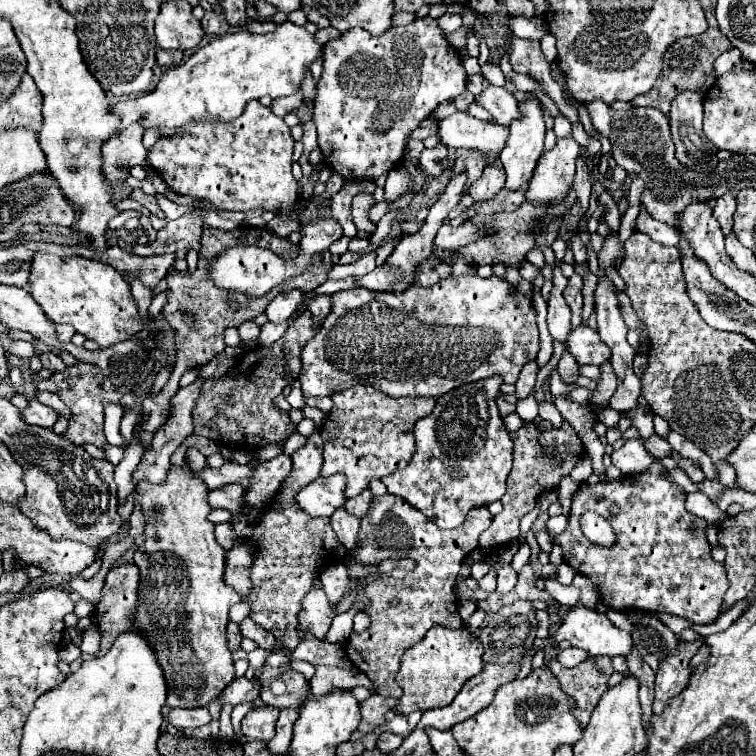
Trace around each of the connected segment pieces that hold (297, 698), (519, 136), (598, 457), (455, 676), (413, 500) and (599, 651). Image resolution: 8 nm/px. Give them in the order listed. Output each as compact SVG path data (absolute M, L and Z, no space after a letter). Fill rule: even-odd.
M279 667L262 668L261 700L267 706L283 708L299 708L311 694L311 682L295 670L283 672Z
M527 92L527 98L525 102L519 102L519 118L515 118L511 124L509 124L509 138L507 138L507 144L503 148L503 152L499 154L499 160L505 168L505 174L507 174L507 182L505 182L505 188L509 190L517 190L521 188L523 184L527 184L535 172L535 164L539 160L539 156L543 154L543 136L545 136L545 114L543 114L543 108L541 108L541 100L533 94L533 92Z
M557 396L553 398L553 404L557 406L557 410L561 412L561 416L567 416L567 422L575 428L575 432L581 436L585 448L587 448L587 454L591 456L593 460L593 470L597 472L605 472L605 466L603 466L603 454L605 454L605 446L599 442L597 438L597 432L593 430L593 424L595 424L595 414L587 408L581 408L579 404L571 402L569 396Z
M435 626L427 632L423 640L419 640L419 644L415 644L403 654L401 668L397 674L397 684L403 688L403 696L399 698L393 712L411 714L415 710L425 712L449 706L461 690L461 686L481 670L483 646L477 638L473 638L467 630L449 630L443 626Z
M489 376L489 380L477 380L475 384L463 384L445 396L441 396L433 408L433 412L415 424L415 456L407 464L407 468L393 472L391 476L381 478L387 486L387 492L403 498L425 516L429 516L435 524L443 528L455 528L463 524L469 508L487 506L495 500L501 500L505 494L505 480L513 466L513 442L509 432L503 426L501 414L497 410L495 398L503 384L501 376Z
M573 606L551 642L569 640L571 646L585 650L589 656L627 656L633 650L631 634L617 628L605 614L593 608Z

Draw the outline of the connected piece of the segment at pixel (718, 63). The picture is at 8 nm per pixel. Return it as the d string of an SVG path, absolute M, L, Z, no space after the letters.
M731 48L729 52L721 54L721 56L715 60L715 72L717 72L717 74L725 74L725 72L729 72L729 70L733 68L733 64L739 62L739 60L741 60L739 50L737 50L737 48Z

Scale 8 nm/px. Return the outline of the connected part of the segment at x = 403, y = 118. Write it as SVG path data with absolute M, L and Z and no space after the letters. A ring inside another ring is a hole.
M431 16L417 18L415 22L389 28L383 36L371 36L363 28L351 28L339 40L331 40L325 46L323 74L317 84L317 98L313 108L313 122L319 132L319 148L333 170L345 180L379 178L401 162L407 136L427 118L441 102L453 100L465 90L467 72L459 60L459 54L443 38L441 28Z

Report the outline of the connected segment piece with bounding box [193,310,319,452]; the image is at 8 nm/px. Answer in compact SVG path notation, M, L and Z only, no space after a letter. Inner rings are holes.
M305 310L303 316L299 316L277 342L273 342L271 346L259 346L255 350L249 350L251 364L237 362L221 378L205 380L201 396L195 404L195 434L201 434L215 440L217 444L225 444L241 452L255 452L269 444L283 444L293 432L297 432L297 426L291 422L289 412L279 410L273 404L273 398L277 398L289 384L289 380L283 378L285 366L293 378L299 374L303 342L309 342L317 330L319 326L313 324L313 314Z

